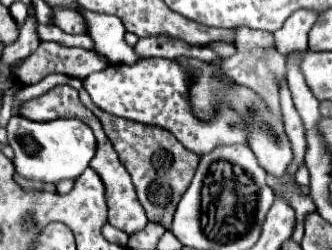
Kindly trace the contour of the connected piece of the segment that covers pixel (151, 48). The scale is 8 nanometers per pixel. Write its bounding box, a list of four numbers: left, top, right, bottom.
[134,36,218,62]

